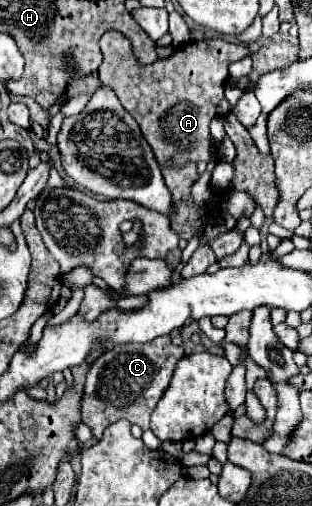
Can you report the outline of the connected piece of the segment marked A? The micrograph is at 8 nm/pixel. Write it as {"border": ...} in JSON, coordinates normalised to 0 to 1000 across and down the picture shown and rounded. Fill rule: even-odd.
{"border":[[[337,63],[324,71],[324,103],[330,126],[317,154],[381,190],[394,213],[439,237],[503,324],[574,336],[606,320],[689,320],[696,308],[670,249],[683,233],[721,233],[740,221],[715,190],[728,134],[740,123],[798,111],[785,87],[676,75],[567,95],[542,115],[503,119],[497,126],[452,126],[426,107],[413,75],[388,63]]]}

